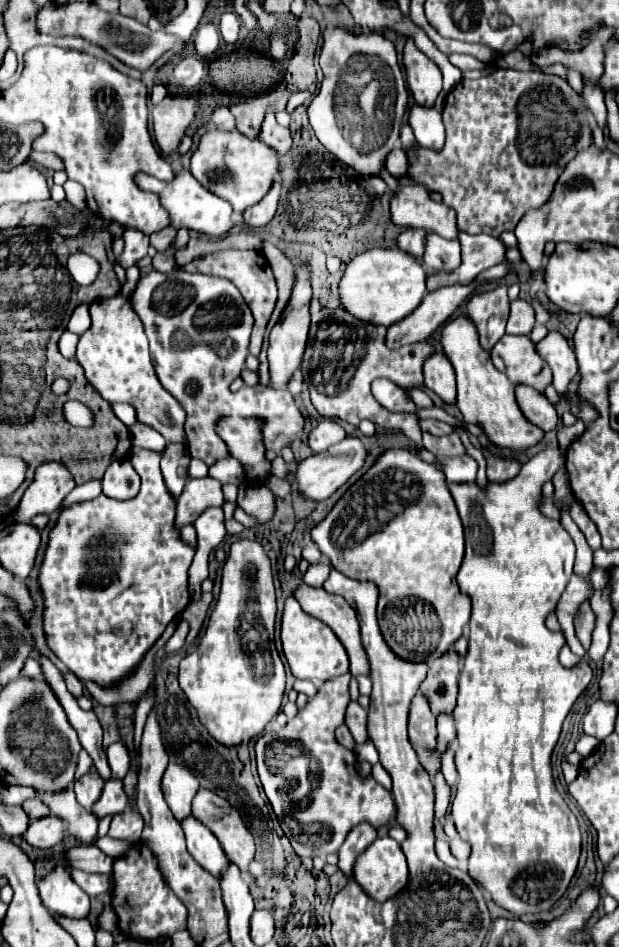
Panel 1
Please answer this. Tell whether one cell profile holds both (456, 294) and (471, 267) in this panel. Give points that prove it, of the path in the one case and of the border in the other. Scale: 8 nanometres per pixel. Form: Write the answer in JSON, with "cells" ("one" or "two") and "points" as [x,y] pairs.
{"cells":"two","points":[[438,289],[439,287],[451,286],[457,283],[469,284],[473,279],[477,278],[477,275],[482,274],[483,271],[489,270],[491,267]]}

